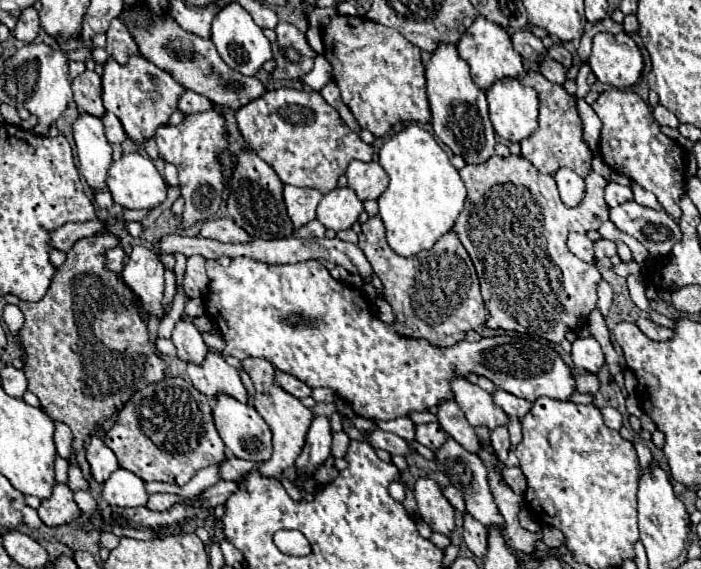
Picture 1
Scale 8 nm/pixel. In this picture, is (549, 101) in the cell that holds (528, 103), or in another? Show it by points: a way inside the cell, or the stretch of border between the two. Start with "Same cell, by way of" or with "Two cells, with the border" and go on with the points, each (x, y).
Two cells, with the border (519, 79), (524, 86), (530, 87), (536, 92), (539, 102), (538, 129), (520, 143)

